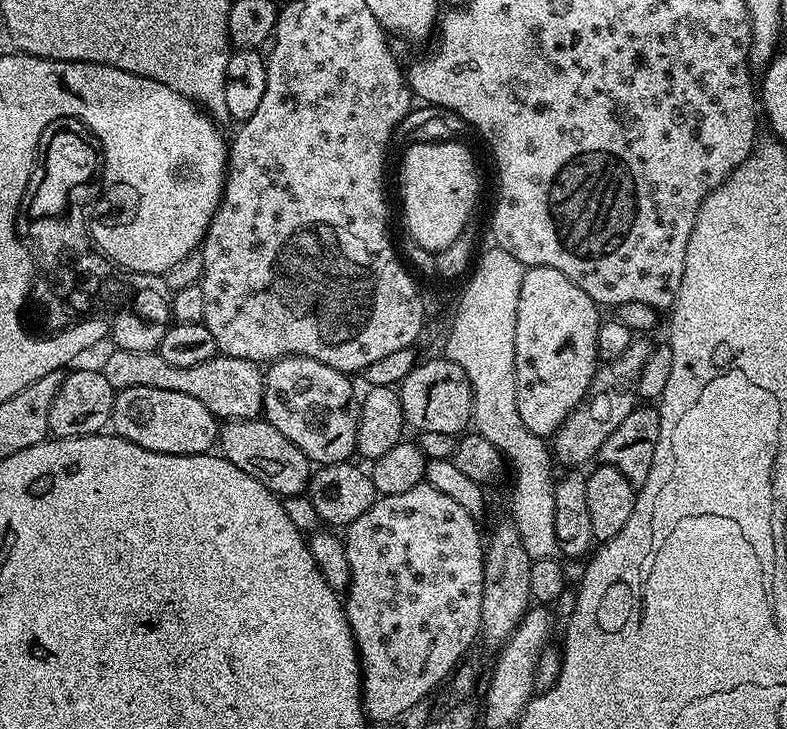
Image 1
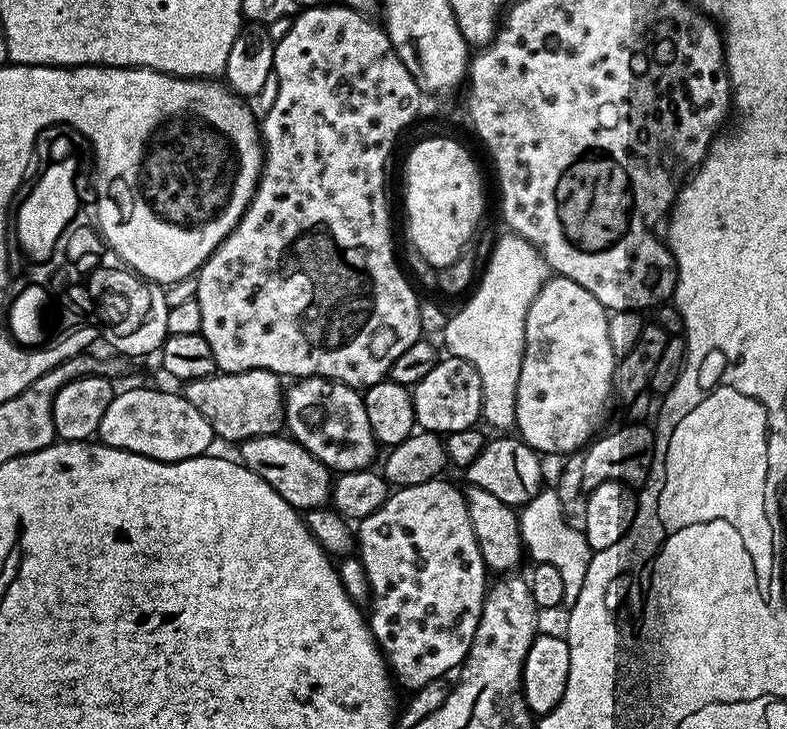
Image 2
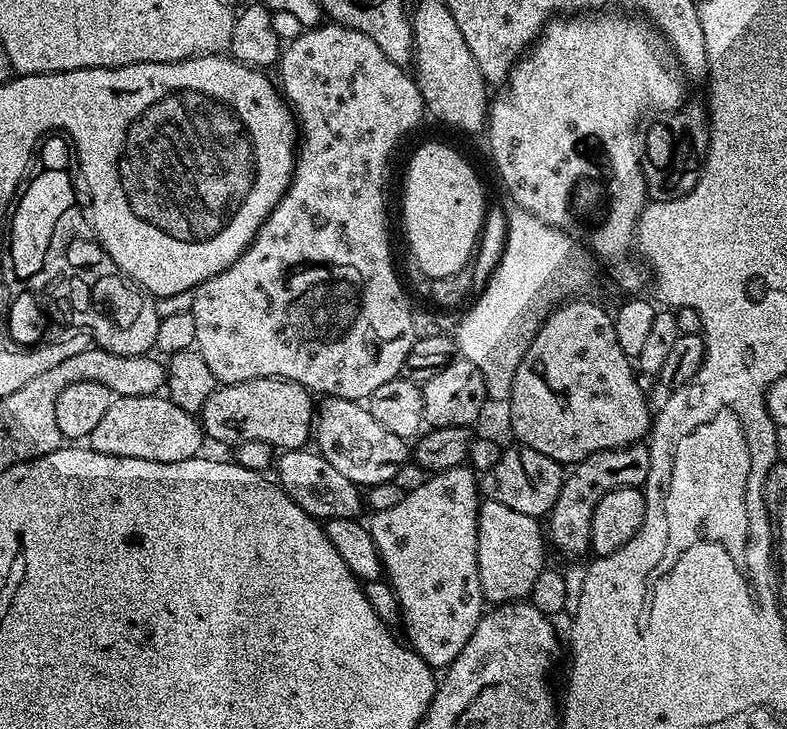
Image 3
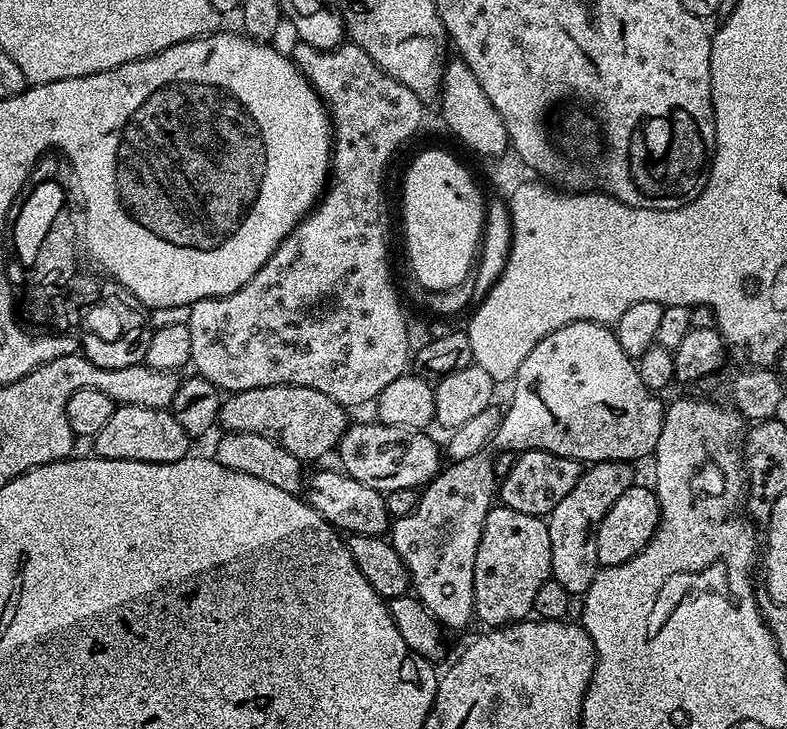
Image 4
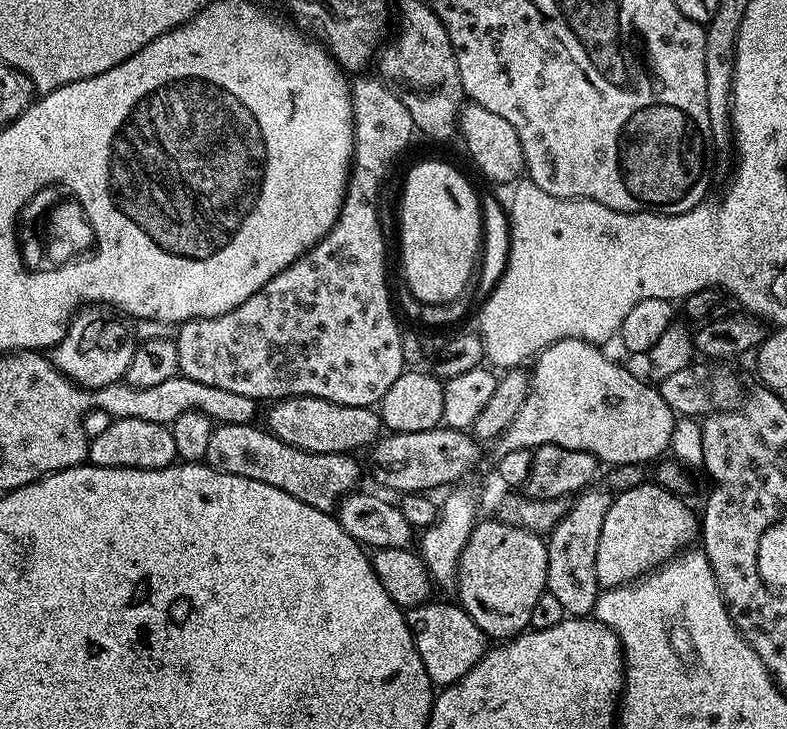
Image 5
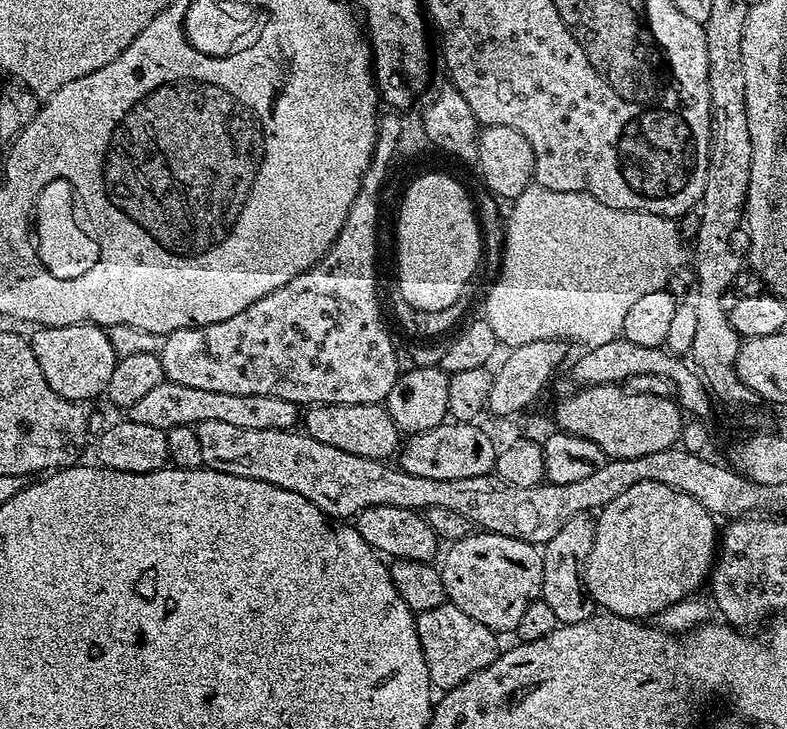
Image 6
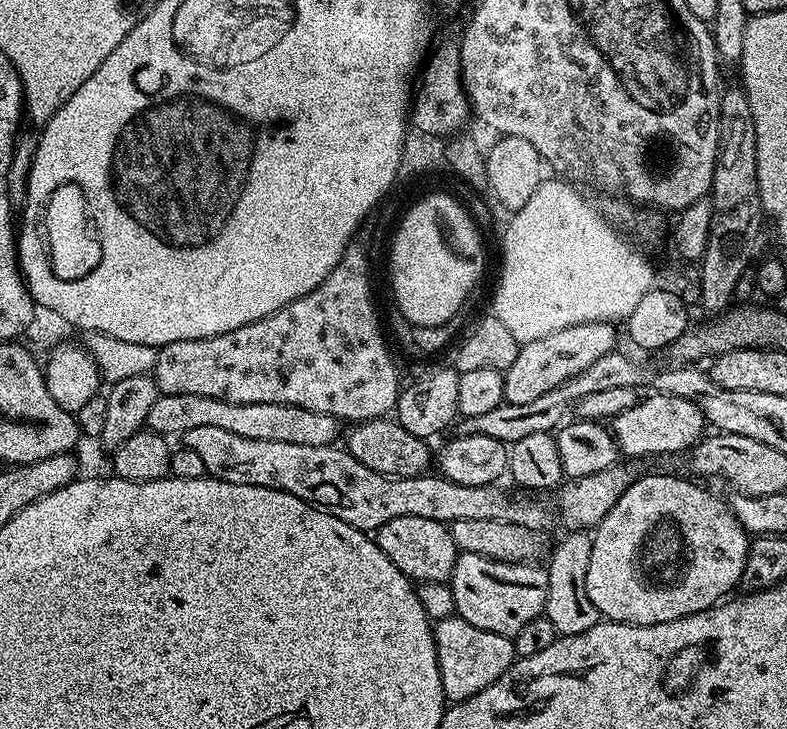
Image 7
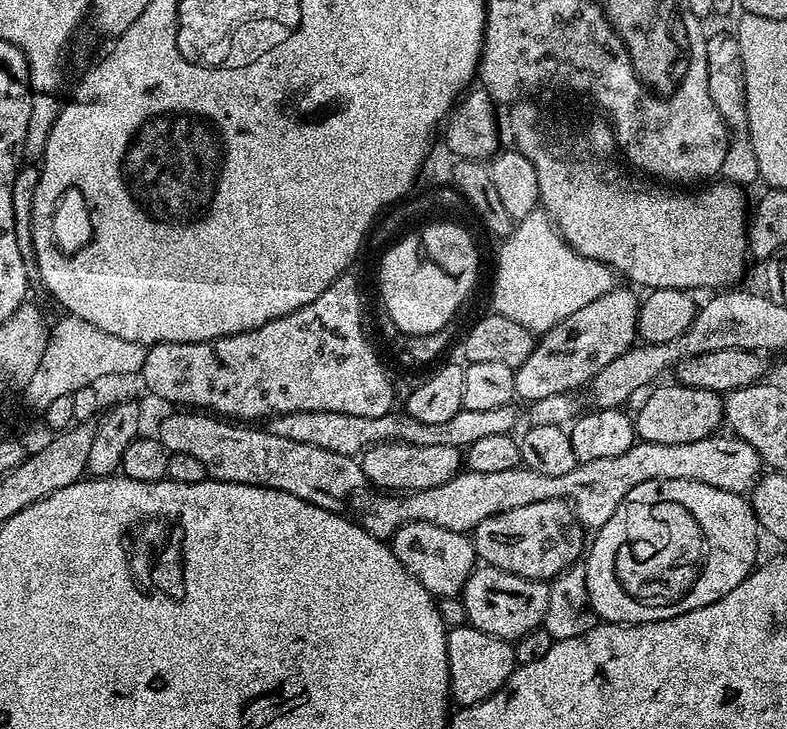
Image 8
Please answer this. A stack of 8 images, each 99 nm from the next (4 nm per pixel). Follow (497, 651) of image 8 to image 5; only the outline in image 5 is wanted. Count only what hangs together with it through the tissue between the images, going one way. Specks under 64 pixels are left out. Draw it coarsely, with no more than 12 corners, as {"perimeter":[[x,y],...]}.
{"perimeter":[[459,603],[406,615],[433,685],[458,682],[484,656],[484,631]]}

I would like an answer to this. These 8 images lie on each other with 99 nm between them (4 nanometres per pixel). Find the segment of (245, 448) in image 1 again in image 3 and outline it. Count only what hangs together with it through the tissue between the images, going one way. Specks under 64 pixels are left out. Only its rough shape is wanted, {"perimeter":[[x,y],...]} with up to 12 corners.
{"perimeter":[[319,451],[279,453],[284,493],[321,522],[357,519],[361,489]]}

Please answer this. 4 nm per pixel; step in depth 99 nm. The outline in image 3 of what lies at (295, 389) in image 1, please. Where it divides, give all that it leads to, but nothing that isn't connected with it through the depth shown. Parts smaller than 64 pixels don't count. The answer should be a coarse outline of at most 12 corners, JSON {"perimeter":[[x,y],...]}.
{"perimeter":[[319,401],[314,444],[357,486],[396,480],[409,441],[363,403]]}

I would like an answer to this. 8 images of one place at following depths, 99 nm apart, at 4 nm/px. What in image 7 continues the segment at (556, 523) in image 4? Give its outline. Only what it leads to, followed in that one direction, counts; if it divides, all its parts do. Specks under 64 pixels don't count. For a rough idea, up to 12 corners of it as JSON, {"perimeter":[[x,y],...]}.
{"perimeter":[[572,530],[546,563],[543,615],[560,636],[599,624],[586,594],[593,533]]}

